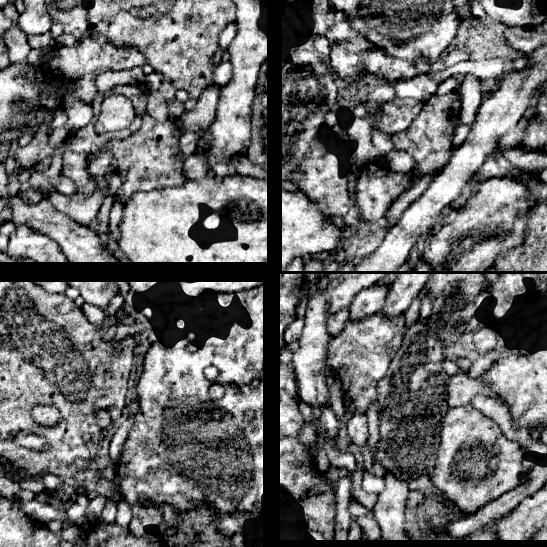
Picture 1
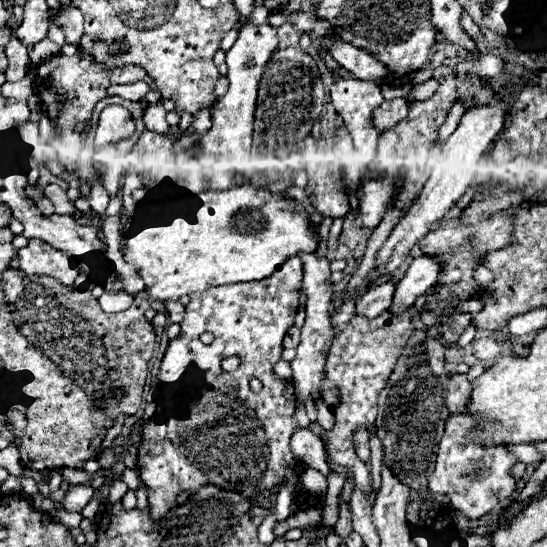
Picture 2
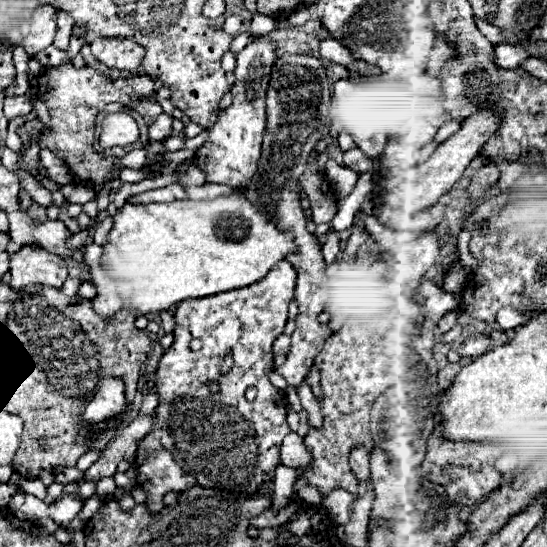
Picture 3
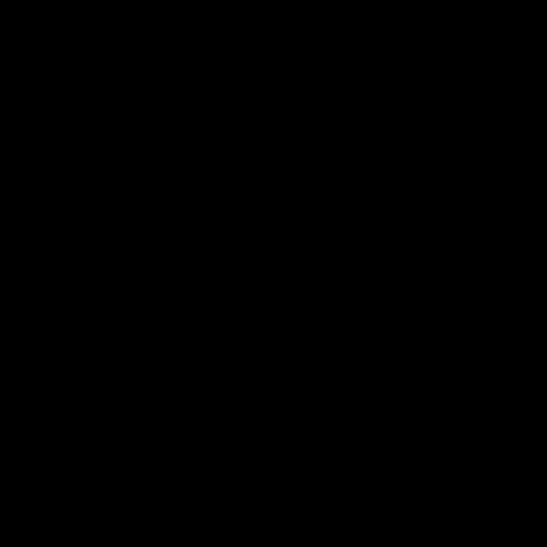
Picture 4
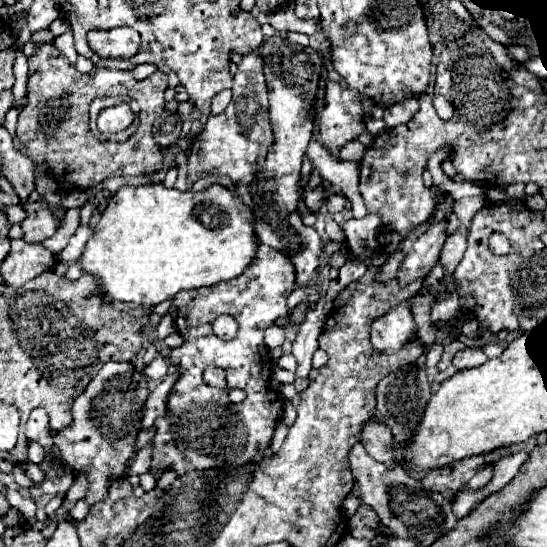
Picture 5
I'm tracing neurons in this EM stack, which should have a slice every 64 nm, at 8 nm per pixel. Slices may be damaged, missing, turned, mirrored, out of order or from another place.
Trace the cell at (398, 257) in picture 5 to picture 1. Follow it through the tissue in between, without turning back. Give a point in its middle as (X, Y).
(370, 303)

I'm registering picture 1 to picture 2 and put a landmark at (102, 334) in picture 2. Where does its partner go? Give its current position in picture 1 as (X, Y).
(84, 342)

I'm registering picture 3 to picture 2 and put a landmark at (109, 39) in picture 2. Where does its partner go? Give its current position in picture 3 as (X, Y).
(116, 47)

